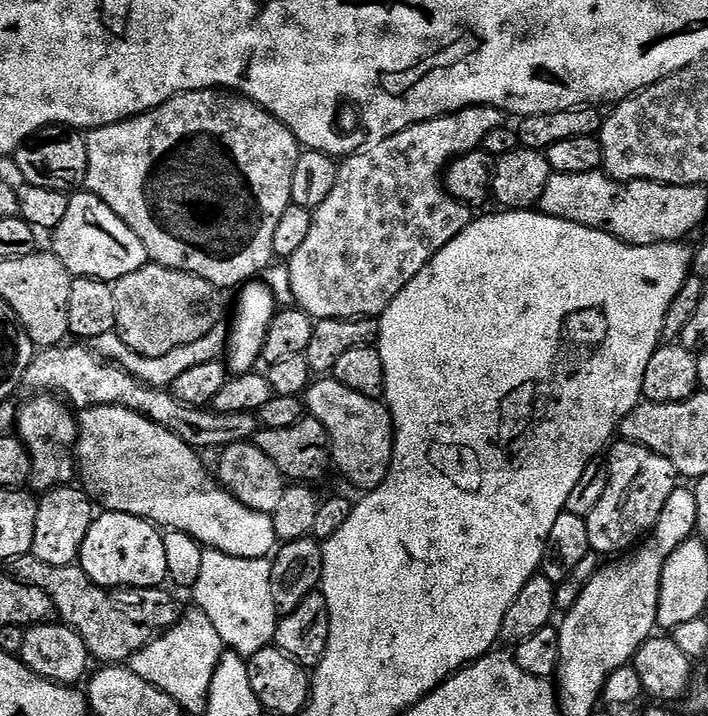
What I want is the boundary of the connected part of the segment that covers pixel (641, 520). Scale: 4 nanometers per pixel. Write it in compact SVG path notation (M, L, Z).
M623 438L611 445L606 463L606 494L602 494L602 502L594 506L586 519L591 551L599 552L604 558L612 558L635 549L651 533L662 510L666 510L670 494L674 494L678 487L678 474L662 454L654 454L654 450Z

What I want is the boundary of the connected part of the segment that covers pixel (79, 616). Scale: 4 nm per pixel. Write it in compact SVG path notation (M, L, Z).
M31 554L7 561L6 571L18 582L38 586L38 590L42 590L42 594L50 594L55 615L68 627L75 630L82 638L82 642L86 642L89 657L93 661L100 660L96 662L104 666L120 666L131 661L135 652L145 648L160 633L167 632L168 629L174 627L178 619L176 600L170 593L164 592L163 587L118 588L115 590L103 588L95 584L76 564L49 566L46 562L42 562L42 558Z

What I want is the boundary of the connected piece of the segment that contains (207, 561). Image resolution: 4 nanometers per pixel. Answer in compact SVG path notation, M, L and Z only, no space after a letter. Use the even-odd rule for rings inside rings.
M212 549L204 551L198 580L192 587L195 607L202 610L214 625L225 647L242 657L269 647L279 624L279 612L274 606L270 587L272 564L269 559L242 559Z

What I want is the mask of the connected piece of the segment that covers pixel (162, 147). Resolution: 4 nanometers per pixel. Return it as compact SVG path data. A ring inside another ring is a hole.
M207 88L197 92L183 92L174 98L170 98L162 106L151 108L149 112L141 116L131 116L129 120L123 120L117 124L107 124L101 128L93 128L86 136L86 182L84 188L92 192L134 234L138 234L142 246L146 246L146 254L153 264L161 264L170 270L186 270L190 274L198 274L198 278L206 278L218 290L224 288L239 289L241 286L255 281L256 276L265 271L273 263L274 257L274 229L278 227L278 221L292 202L292 187L294 186L294 166L298 166L302 146L296 141L296 135L288 129L278 118L274 118L262 106L258 106L253 100L248 100L231 90L217 90Z

